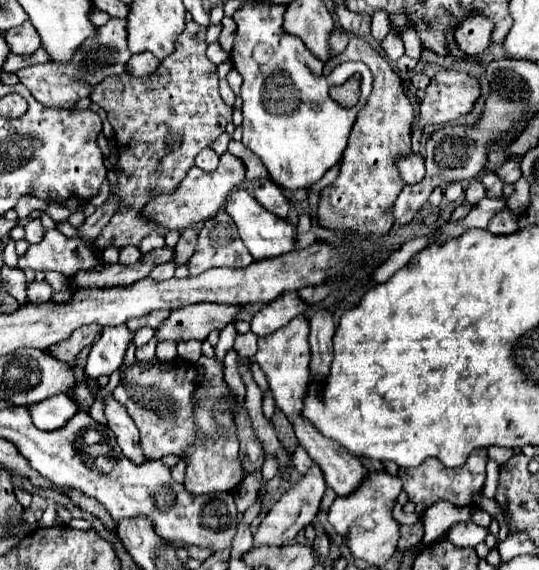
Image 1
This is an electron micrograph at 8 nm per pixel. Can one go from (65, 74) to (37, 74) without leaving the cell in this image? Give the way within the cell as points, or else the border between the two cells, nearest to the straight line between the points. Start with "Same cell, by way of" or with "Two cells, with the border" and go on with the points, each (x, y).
Same cell, by way of (52, 71)

